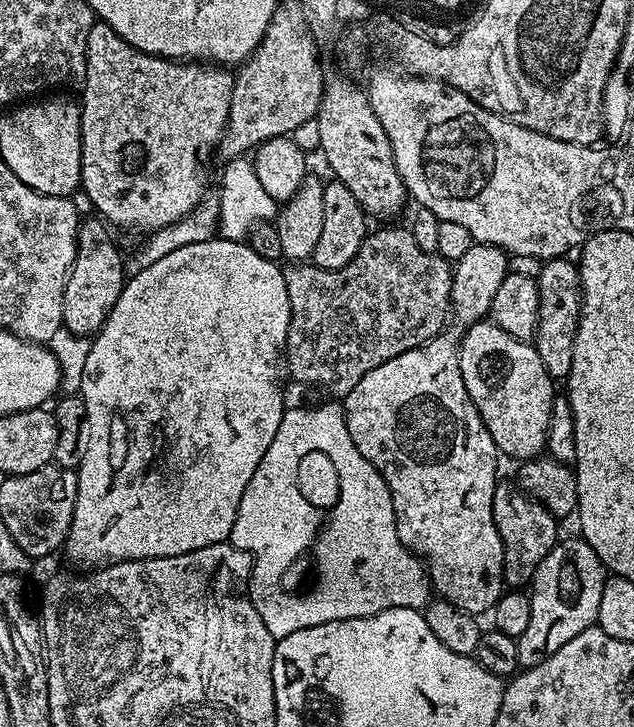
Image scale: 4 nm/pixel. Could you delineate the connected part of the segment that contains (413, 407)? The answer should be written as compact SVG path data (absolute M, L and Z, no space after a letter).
M441 334L435 336L428 344L418 346L414 350L406 350L406 354L398 354L398 358L390 358L390 362L382 362L382 366L374 366L350 390L348 396L343 397L344 421L346 430L350 430L350 438L354 438L354 446L358 446L358 454L378 470L378 474L384 476L386 486L392 495L394 502L394 514L396 515L396 529L398 538L411 552L415 552L426 565L426 571L430 577L430 584L436 588L443 599L448 600L458 610L473 614L487 613L495 608L497 602L506 591L504 579L504 551L502 550L502 538L494 526L494 514L492 503L494 502L494 490L498 483L496 477L496 459L498 453L494 438L490 438L490 430L486 430L486 422L478 414L474 402L470 402L470 394L466 394L466 382L462 382L462 366L460 365L460 342L454 335Z

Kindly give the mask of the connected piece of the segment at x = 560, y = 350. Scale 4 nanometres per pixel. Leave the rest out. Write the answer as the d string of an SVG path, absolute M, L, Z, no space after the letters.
M557 258L545 260L536 276L538 286L538 326L534 343L542 366L552 376L553 381L567 381L570 362L574 362L574 338L580 325L580 270L571 259Z

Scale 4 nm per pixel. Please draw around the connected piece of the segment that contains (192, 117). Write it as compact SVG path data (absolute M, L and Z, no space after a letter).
M94 22L90 26L90 38L86 38L86 74L82 81L84 97L78 100L82 130L80 188L109 225L117 229L137 228L143 234L151 234L195 210L206 195L208 168L204 163L219 145L228 125L235 81L235 75L227 67L151 56L130 46L109 24Z

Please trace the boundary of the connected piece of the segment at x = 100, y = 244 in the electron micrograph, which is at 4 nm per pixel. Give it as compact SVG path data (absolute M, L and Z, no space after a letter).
M81 219L76 235L74 262L68 271L62 298L63 327L69 328L76 336L88 336L87 338L95 337L107 322L110 310L114 310L114 302L118 302L122 294L126 279L126 260L124 256L120 257L120 248L112 237L113 229L103 219L95 219Z

